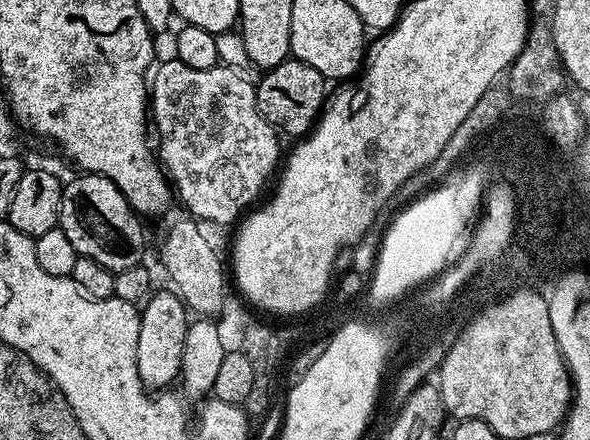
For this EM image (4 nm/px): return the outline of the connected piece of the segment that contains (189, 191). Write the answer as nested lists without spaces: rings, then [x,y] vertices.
[[[170,60],[170,62],[163,63],[161,67],[159,66],[151,74],[151,122],[155,127],[156,133],[158,130],[165,137],[161,142],[161,150],[159,146],[159,161],[165,168],[166,175],[171,181],[176,197],[179,199],[179,202],[182,202],[189,209],[186,211],[202,223],[233,221],[236,223],[258,201],[256,198],[264,192],[265,185],[269,182],[269,177],[271,177],[271,182],[275,171],[278,169],[279,159],[282,157],[281,146],[277,143],[277,138],[279,139],[278,131],[274,130],[271,123],[261,115],[257,107],[257,87],[252,81],[249,83],[239,71],[232,70],[231,67],[224,66],[224,64],[218,64],[211,68],[187,68],[187,64]]]

